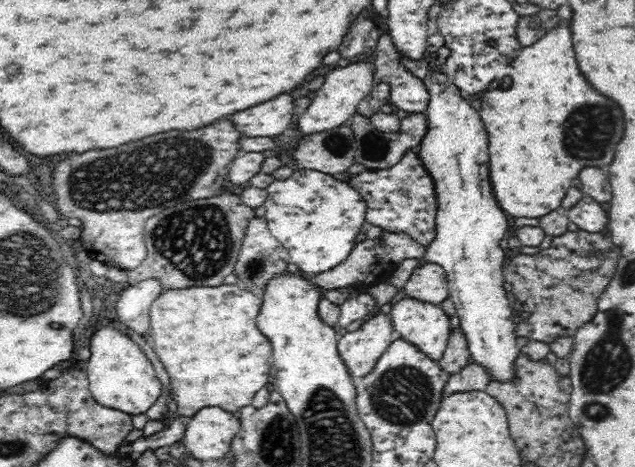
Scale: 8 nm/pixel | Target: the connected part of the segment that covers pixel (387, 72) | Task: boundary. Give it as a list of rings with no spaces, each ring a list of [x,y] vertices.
[[[384,32],[375,48],[375,81],[382,81],[390,88],[389,104],[406,113],[425,113],[431,100],[426,84],[408,71],[401,63],[400,54],[388,32]]]

